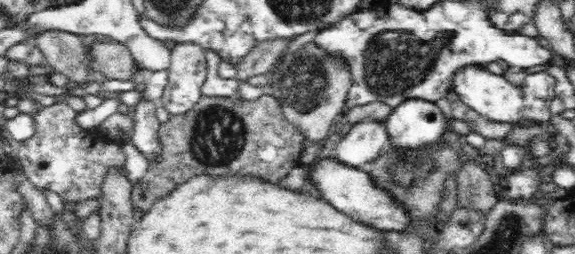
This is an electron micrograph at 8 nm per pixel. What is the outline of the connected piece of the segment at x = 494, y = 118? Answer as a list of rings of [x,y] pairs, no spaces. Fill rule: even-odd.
[[[467,67],[456,74],[453,90],[461,100],[475,112],[491,122],[524,126],[525,128],[543,128],[543,134],[533,136],[525,148],[532,156],[547,156],[555,148],[555,142],[548,128],[551,126],[551,102],[556,97],[555,79],[545,71],[540,73],[528,72],[523,85],[516,87],[507,81],[503,75],[497,75],[481,67]]]

